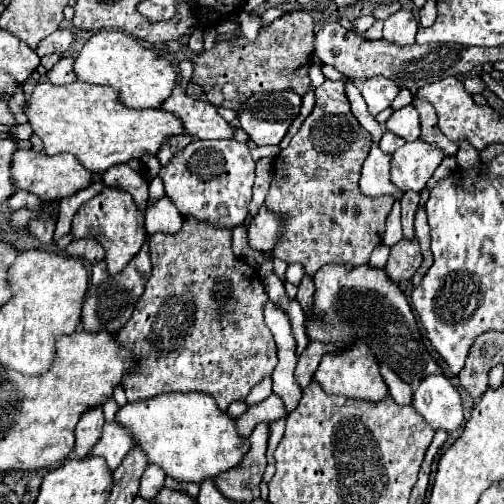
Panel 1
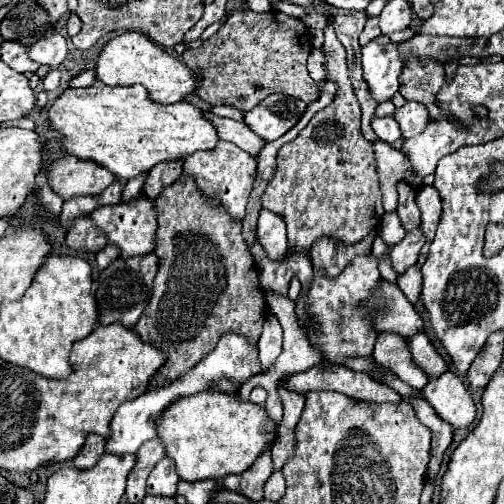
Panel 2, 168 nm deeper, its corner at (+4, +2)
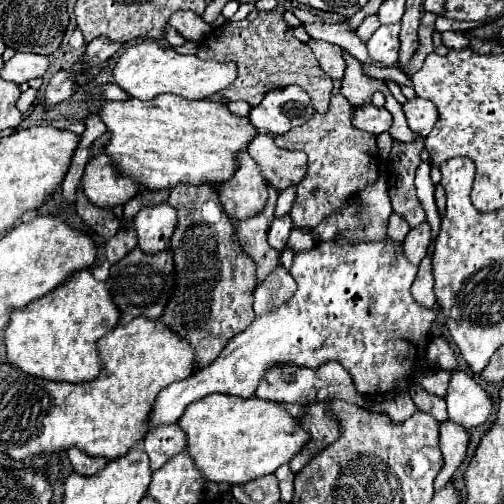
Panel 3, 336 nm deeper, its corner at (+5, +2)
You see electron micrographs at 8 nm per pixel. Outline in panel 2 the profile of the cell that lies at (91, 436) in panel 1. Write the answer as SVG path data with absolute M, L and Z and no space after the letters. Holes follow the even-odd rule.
M87 434L85 444L81 446L79 454L73 458L73 464L77 468L93 468L99 460L99 456L105 452L105 438L101 434Z

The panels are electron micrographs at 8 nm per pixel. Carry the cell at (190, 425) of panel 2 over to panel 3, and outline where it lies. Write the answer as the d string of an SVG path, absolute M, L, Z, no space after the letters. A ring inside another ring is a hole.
M210 394L194 404L190 404L184 416L178 420L180 428L188 436L188 452L194 456L198 468L210 482L224 482L224 484L246 484L266 474L274 474L278 466L290 464L290 460L302 452L302 448L310 442L310 434L300 426L300 422L290 416L278 402L252 398L238 398L228 394Z

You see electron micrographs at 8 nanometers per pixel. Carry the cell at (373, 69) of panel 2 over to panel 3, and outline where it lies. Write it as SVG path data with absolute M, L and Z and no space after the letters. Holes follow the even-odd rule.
M400 22L398 24L384 24L380 26L374 36L368 40L368 54L372 60L382 62L386 68L390 68L398 60L400 52Z

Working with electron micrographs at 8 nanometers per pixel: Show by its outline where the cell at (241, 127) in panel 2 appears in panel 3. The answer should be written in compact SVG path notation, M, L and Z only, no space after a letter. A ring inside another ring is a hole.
M258 134L250 142L248 152L262 168L264 178L276 192L300 184L302 178L306 176L308 158L304 156L304 152L296 152L296 150L290 152L278 148L270 134Z

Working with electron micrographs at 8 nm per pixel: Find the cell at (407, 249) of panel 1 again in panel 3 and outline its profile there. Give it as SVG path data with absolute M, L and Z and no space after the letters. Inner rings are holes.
M422 222L420 226L412 228L408 236L404 238L404 248L406 248L406 258L412 264L420 264L420 260L426 256L430 246L430 224Z

